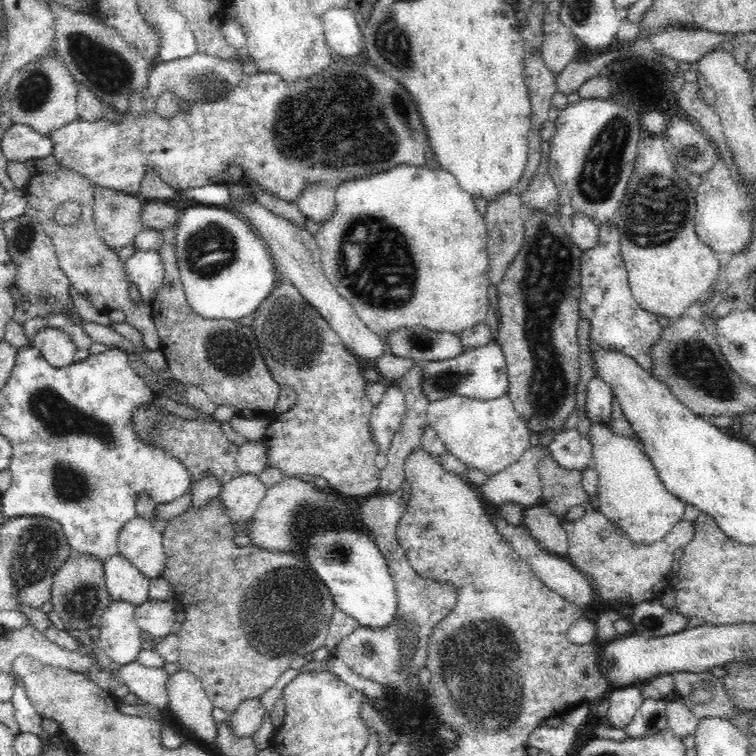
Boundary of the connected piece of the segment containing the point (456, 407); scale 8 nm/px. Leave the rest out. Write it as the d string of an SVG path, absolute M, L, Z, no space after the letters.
M504 394L496 400L474 400L466 396L450 396L430 404L428 426L438 432L438 438L448 448L448 454L464 462L474 470L482 470L486 476L494 476L532 448L532 430L526 418L520 418L512 396Z

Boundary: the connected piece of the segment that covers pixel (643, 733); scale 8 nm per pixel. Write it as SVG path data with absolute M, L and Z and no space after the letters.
M646 698L638 708L634 720L622 730L628 738L648 738L660 734L660 730L668 728L668 704L666 700L650 700Z

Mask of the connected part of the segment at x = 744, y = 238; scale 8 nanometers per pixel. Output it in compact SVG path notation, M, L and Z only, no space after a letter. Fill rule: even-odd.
M720 158L718 164L702 176L702 184L696 190L696 236L700 242L704 242L716 256L722 258L722 262L728 262L732 256L744 254L748 246L752 244L752 214L748 210L746 196L742 194L742 188L732 180L730 172L724 166L724 160Z

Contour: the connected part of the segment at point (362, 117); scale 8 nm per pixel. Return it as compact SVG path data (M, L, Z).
M332 64L328 70L324 70L318 76L300 80L300 82L284 82L278 74L268 74L268 72L258 72L252 76L246 76L240 80L240 84L226 94L224 98L216 100L216 102L190 102L192 110L190 114L178 112L176 118L172 120L164 120L158 114L150 114L150 116L142 116L142 118L130 118L126 114L126 118L122 122L118 122L118 126L114 126L108 120L96 120L96 122L88 122L88 120L76 120L70 122L68 126L56 128L52 130L52 134L48 134L48 140L52 144L52 156L56 158L58 166L64 170L70 170L74 174L80 174L82 178L88 178L92 184L104 186L108 190L116 190L128 196L138 196L140 194L140 184L144 178L146 170L156 170L156 174L160 174L160 178L164 182L168 182L168 186L172 186L174 190L192 190L192 188L202 188L202 186L212 186L212 184L220 184L220 182L258 182L262 188L266 188L270 194L276 194L276 198L288 200L288 202L296 202L300 192L304 190L304 184L310 182L328 182L336 188L336 184L342 184L344 180L352 180L356 176L366 176L366 174L376 174L382 170L390 170L396 164L406 164L406 166L426 166L426 150L428 150L428 140L426 140L426 130L422 126L422 116L416 108L416 102L412 100L412 96L408 94L408 90L404 90L394 78L382 74L378 68L374 66L356 66L356 64Z

